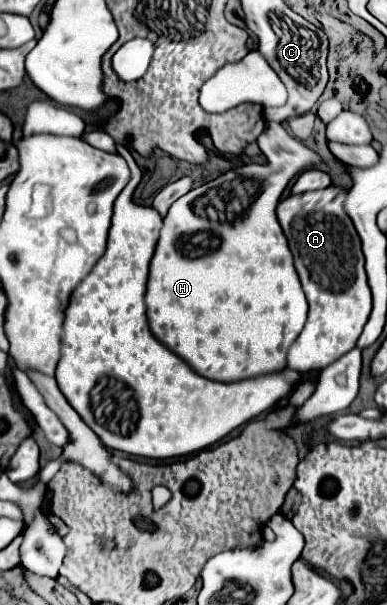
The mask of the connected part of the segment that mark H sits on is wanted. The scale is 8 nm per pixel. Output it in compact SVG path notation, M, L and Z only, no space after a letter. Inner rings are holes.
M267 122L263 134L257 138L261 152L265 154L267 162L265 164L245 164L239 168L233 168L225 174L221 174L219 178L187 192L185 196L181 196L179 200L175 200L163 220L163 228L161 228L161 238L157 242L155 254L151 258L151 268L149 268L149 282L147 282L147 294L145 294L145 304L147 304L147 318L149 318L149 328L155 334L155 338L165 344L171 352L175 352L177 356L181 356L197 374L217 380L217 382L237 382L243 378L253 378L259 374L267 374L267 372L275 372L283 366L287 366L287 350L293 344L293 340L299 336L299 332L303 330L307 320L307 300L297 276L297 270L293 266L293 254L289 250L287 238L283 234L283 228L277 220L277 204L281 202L281 194L283 190L289 186L289 182L297 176L299 170L303 170L309 164L319 162L319 156L315 152L311 152L307 146L303 146L299 140L295 140L293 136L289 136L283 128L283 124L279 122ZM199 196L199 216L191 210L191 202Z

